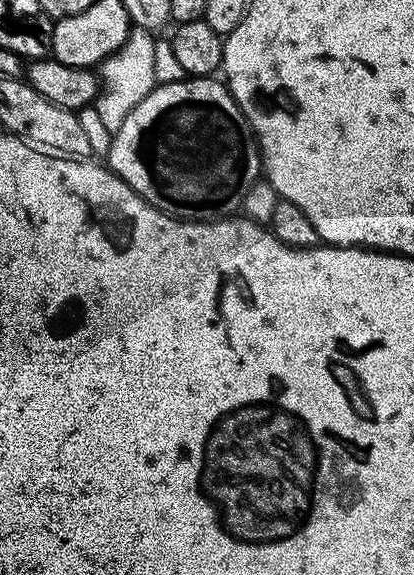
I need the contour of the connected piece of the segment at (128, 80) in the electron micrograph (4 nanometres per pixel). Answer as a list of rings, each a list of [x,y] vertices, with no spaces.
[[[133,28],[128,34],[126,43],[114,55],[110,55],[98,66],[98,92],[94,102],[96,117],[108,135],[116,133],[122,128],[122,123],[150,95],[150,91],[158,84],[156,78],[156,41],[151,32],[146,29]]]

